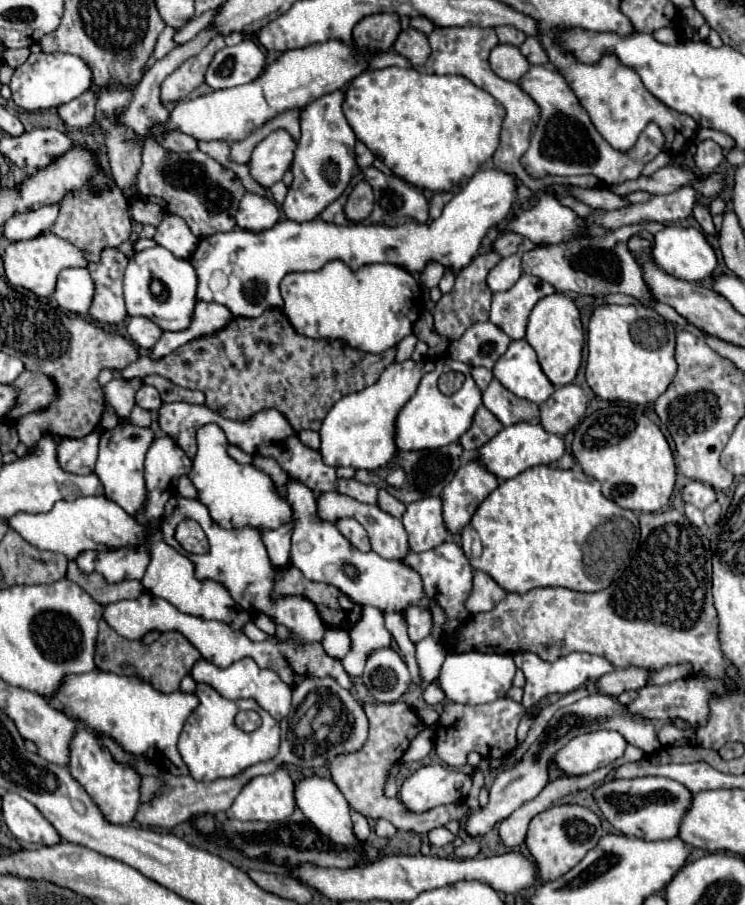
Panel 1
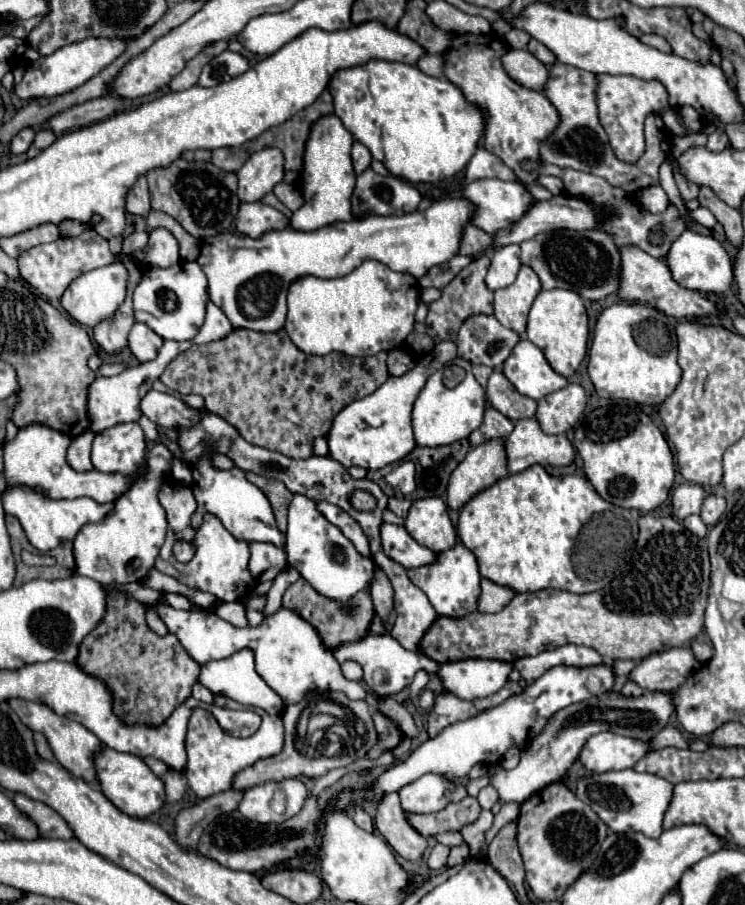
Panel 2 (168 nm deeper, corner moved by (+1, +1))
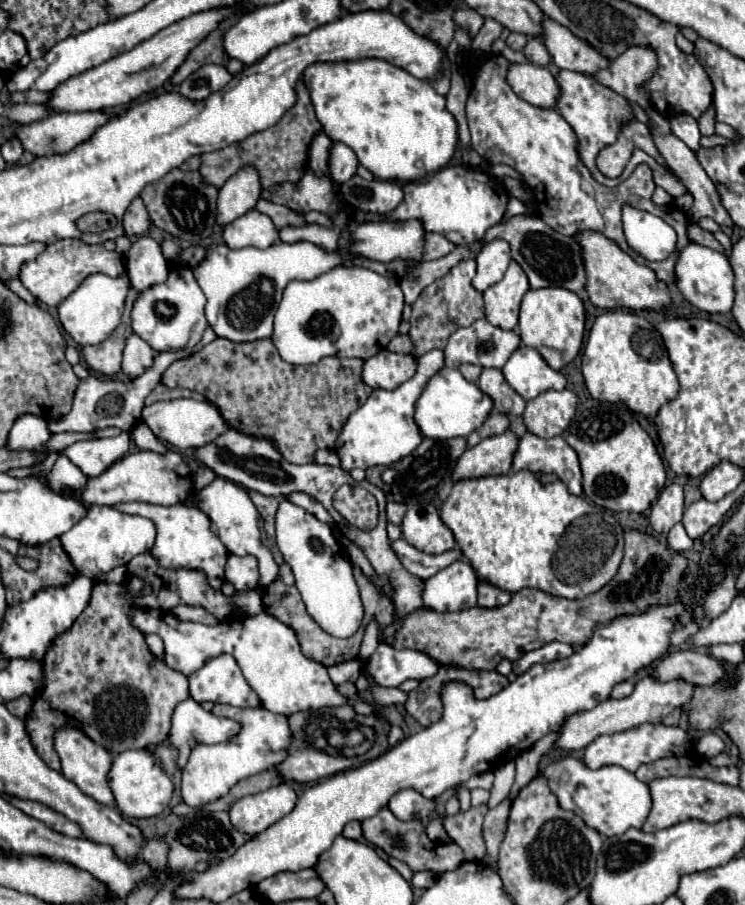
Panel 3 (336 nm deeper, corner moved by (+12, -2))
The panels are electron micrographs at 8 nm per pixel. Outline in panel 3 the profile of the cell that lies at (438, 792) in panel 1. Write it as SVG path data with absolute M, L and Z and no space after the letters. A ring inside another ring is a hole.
M402 789L390 799L388 809L402 821L410 821L410 819L426 821L434 813L436 803L434 803L434 799L422 797L414 789Z

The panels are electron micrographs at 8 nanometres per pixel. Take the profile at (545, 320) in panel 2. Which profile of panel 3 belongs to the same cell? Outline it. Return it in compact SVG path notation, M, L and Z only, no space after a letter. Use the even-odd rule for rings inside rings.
M528 289L522 297L520 305L520 337L528 347L534 347L540 351L544 361L560 371L564 365L568 365L580 351L582 339L584 339L584 303L576 293L570 293L568 289Z

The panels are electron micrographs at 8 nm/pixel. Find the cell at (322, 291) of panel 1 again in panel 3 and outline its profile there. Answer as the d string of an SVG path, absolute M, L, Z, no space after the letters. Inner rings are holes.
M338 265L330 269L328 273L318 275L310 281L292 281L284 289L284 297L278 305L278 311L274 315L274 333L272 343L278 349L280 357L286 363L292 365L312 365L318 363L322 357L360 357L370 359L386 345L390 339L398 333L400 317L404 307L404 295L400 291L396 277L384 277L364 267L344 267Z

